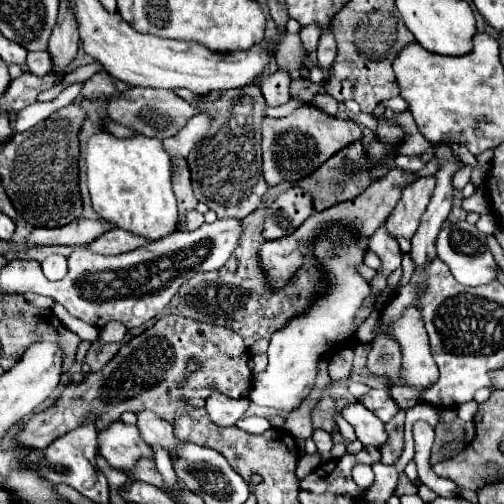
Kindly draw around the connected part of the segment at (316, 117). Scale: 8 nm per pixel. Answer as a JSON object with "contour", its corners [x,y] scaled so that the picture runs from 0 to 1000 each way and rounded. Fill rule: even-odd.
{"contour":[[[619,206],[587,214],[563,234],[524,234],[520,238],[520,341],[536,369],[556,361],[595,361],[631,337],[659,306],[679,298],[702,278],[714,278],[718,258],[694,234],[651,230]]]}

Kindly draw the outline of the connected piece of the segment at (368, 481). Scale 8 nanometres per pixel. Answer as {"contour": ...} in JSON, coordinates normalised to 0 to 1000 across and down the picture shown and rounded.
{"contour":[[[708,921],[698,931],[698,946],[712,964],[734,964],[742,956],[742,938],[734,923]]]}

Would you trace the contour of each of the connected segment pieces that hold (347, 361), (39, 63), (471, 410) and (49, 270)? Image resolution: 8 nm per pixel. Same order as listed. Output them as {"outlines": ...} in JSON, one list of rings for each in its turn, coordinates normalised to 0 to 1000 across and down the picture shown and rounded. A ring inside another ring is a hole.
{"outlines":[[[[687,690],[687,694],[679,694],[675,702],[667,702],[667,706],[655,714],[655,726],[651,726],[655,750],[659,750],[663,758],[667,758],[667,754],[679,754],[679,750],[690,750],[694,726],[698,726],[698,690]]],[[[56,103],[52,115],[52,131],[63,147],[71,151],[91,151],[103,139],[103,123],[99,123],[99,107],[95,103]]],[[[933,794],[933,798],[925,798],[925,802],[917,802],[917,806],[909,810],[909,825],[913,825],[921,837],[929,837],[929,833],[940,829],[944,810],[948,810],[948,798],[944,798],[944,794]]],[[[103,504],[83,520],[83,540],[95,556],[123,556],[135,540],[135,512],[123,504]]]]}

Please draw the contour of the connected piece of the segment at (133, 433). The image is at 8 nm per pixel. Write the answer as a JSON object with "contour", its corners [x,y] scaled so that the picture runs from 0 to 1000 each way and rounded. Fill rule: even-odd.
{"contour":[[[222,837],[214,853],[198,853],[194,885],[210,917],[246,940],[262,937],[282,909],[306,913],[306,897],[282,873],[274,845],[254,845],[246,837]]]}

